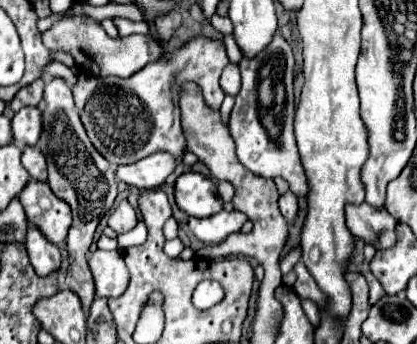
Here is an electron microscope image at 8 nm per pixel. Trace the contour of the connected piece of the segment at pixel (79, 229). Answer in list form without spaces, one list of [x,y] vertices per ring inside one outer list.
[[[48,79],[46,91],[46,109],[42,113],[44,117],[44,131],[38,139],[38,147],[44,153],[48,161],[48,185],[54,191],[56,197],[64,199],[72,207],[72,227],[68,231],[66,243],[68,243],[68,257],[70,257],[70,267],[66,271],[66,287],[72,289],[84,307],[84,313],[88,315],[90,303],[96,297],[96,287],[94,287],[94,277],[88,267],[86,253],[92,245],[94,231],[104,217],[104,213],[110,211],[114,199],[116,199],[116,179],[110,163],[94,149],[90,143],[78,111],[72,101],[72,91],[62,79]]]

